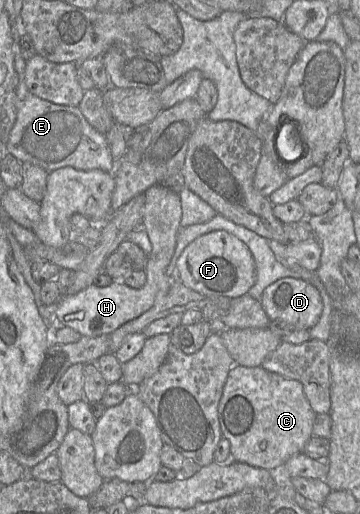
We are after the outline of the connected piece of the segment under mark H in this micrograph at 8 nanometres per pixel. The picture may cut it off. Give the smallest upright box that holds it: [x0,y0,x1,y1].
[52,184,181,337]

